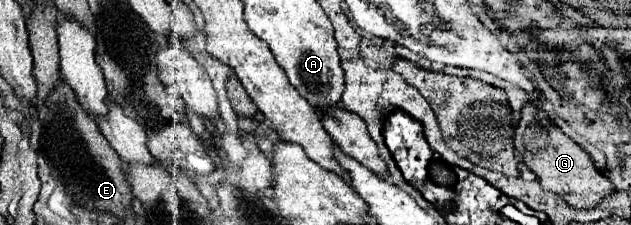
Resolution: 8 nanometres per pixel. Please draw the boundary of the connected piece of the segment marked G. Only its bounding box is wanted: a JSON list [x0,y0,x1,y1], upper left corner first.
[515,102,613,208]

